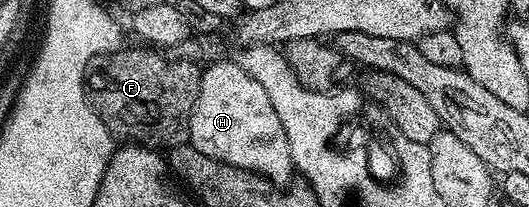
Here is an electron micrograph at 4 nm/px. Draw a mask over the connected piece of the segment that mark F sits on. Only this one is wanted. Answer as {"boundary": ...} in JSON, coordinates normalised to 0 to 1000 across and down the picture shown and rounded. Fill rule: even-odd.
{"boundary":[[[233,227],[172,285],[163,343],[163,478],[210,662],[319,729],[359,676],[359,560],[378,459],[382,333],[372,295],[331,285],[289,227],[267,232]]]}

